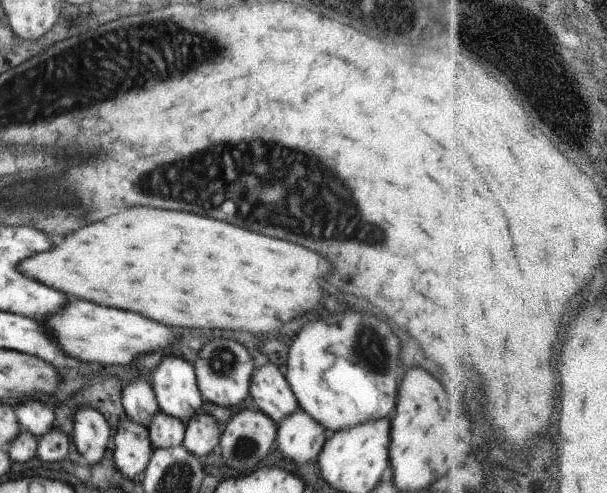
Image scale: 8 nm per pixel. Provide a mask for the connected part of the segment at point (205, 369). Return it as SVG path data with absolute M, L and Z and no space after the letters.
M230 338L212 340L210 344L206 344L200 350L198 359L193 365L195 366L197 383L204 400L236 408L249 395L254 363L250 358L250 354L248 354L248 350L240 342L234 342Z

